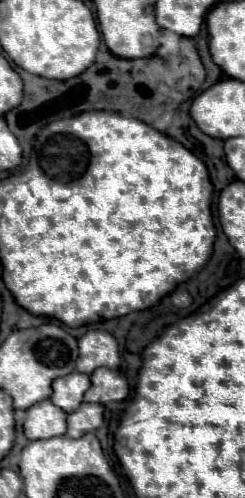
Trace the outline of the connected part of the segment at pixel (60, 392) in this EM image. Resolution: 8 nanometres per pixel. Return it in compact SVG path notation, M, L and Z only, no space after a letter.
M71 372L67 376L55 378L51 402L69 414L77 410L77 406L83 402L83 394L87 392L87 388L89 388L89 376L81 372Z

